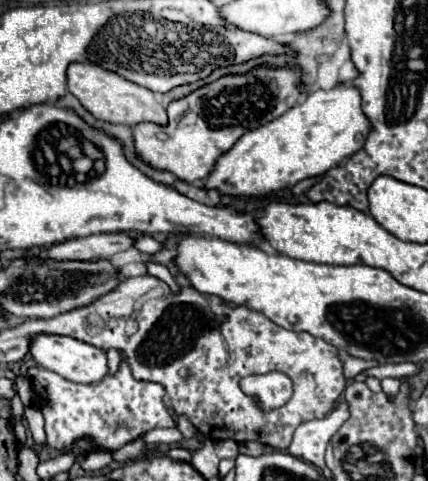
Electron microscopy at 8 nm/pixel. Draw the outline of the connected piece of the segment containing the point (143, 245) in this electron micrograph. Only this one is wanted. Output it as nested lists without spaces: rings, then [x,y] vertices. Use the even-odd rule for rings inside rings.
[[[140,236],[140,238],[136,238],[134,248],[138,248],[140,252],[144,252],[144,254],[148,254],[148,256],[154,256],[162,246],[160,246],[160,242],[156,242],[152,236]]]

